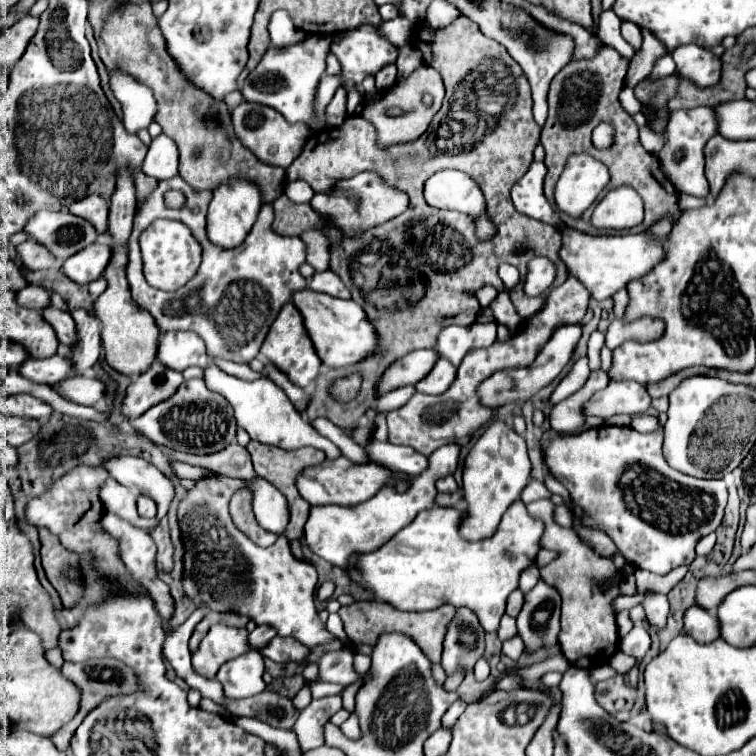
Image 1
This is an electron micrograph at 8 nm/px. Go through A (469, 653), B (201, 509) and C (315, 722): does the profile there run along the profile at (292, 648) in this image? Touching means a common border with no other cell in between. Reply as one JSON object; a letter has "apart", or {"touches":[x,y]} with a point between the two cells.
{"A":"apart","B":{"touches":[295,640]},"C":"apart"}

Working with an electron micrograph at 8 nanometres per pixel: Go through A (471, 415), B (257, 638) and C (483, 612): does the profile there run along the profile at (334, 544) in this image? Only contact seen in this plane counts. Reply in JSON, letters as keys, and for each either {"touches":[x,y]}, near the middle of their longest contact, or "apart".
{"A":{"touches":[442,446]},"B":"apart","C":{"touches":[389,539]}}

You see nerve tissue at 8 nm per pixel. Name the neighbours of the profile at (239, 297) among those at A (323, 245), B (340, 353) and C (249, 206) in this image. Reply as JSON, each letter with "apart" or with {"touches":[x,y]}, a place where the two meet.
{"A":{"touches":[306,247]},"B":{"touches":[297,291]},"C":{"touches":[219,245]}}

